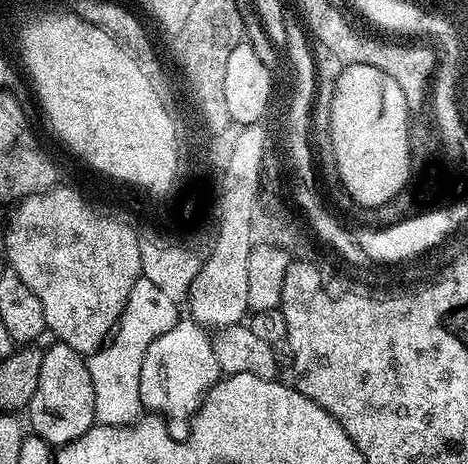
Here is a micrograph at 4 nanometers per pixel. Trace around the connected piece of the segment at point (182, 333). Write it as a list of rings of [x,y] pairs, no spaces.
[[[181,320],[166,334],[156,338],[146,350],[139,379],[141,405],[165,420],[172,438],[184,440],[189,436],[191,419],[200,408],[205,393],[221,376],[211,335],[196,322]]]

